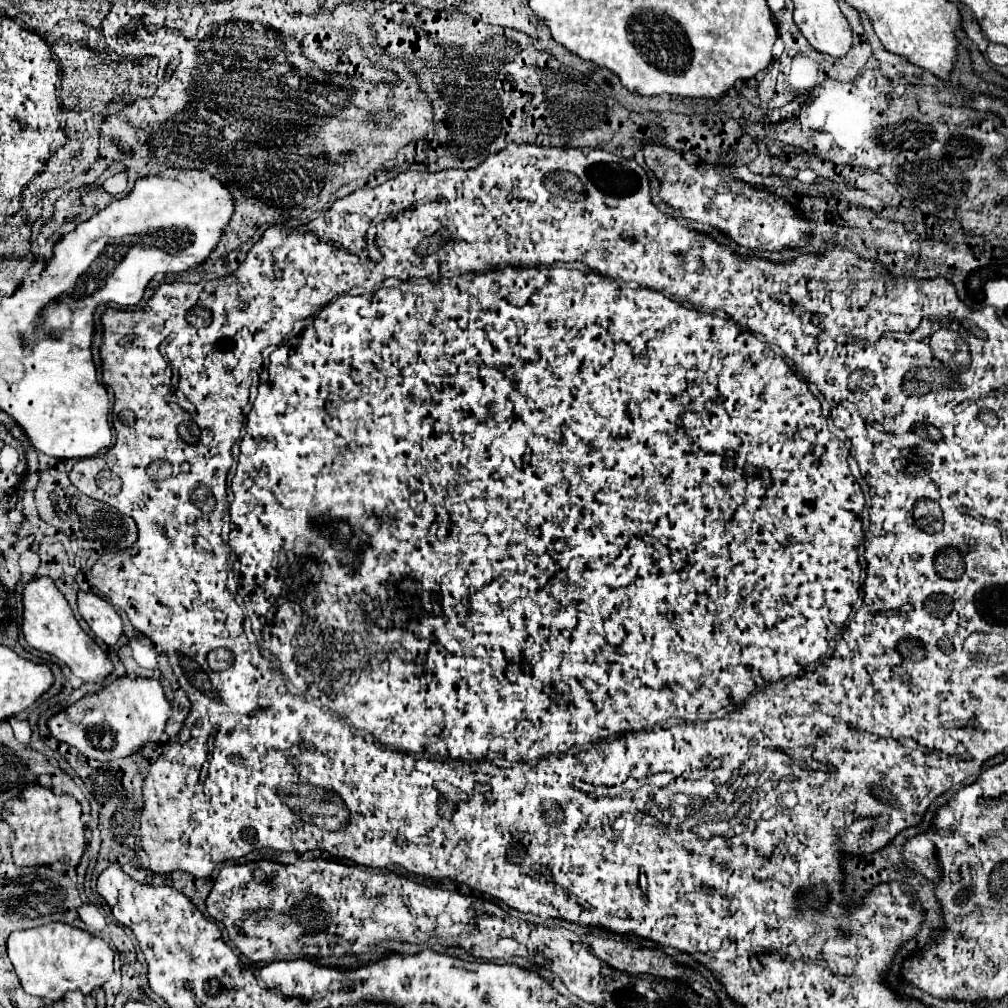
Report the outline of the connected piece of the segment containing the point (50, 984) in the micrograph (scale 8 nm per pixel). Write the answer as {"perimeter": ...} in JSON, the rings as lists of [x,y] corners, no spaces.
{"perimeter":[[[48,923],[36,929],[14,931],[8,937],[8,957],[28,995],[60,1001],[68,991],[80,989],[84,995],[102,987],[112,975],[114,951],[100,937],[66,923]]]}

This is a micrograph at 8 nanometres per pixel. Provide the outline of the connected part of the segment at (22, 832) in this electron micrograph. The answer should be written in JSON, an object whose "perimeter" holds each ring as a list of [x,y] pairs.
{"perimeter":[[[30,783],[18,797],[6,801],[4,821],[12,827],[12,859],[16,865],[48,865],[54,871],[76,867],[86,849],[86,825],[82,823],[80,803],[72,795],[56,795],[38,783]]]}

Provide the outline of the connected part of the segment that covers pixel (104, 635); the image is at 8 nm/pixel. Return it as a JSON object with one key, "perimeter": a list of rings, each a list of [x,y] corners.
{"perimeter":[[[78,593],[78,611],[84,621],[90,625],[94,635],[102,639],[108,647],[112,647],[122,635],[122,619],[116,609],[102,597],[94,593]]]}

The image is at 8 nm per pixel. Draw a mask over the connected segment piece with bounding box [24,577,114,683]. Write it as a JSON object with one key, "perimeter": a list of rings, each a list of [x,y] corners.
{"perimeter":[[[36,577],[24,589],[24,637],[30,647],[58,657],[70,671],[88,683],[100,683],[112,673],[112,661],[98,643],[78,625],[68,601],[50,577]]]}

